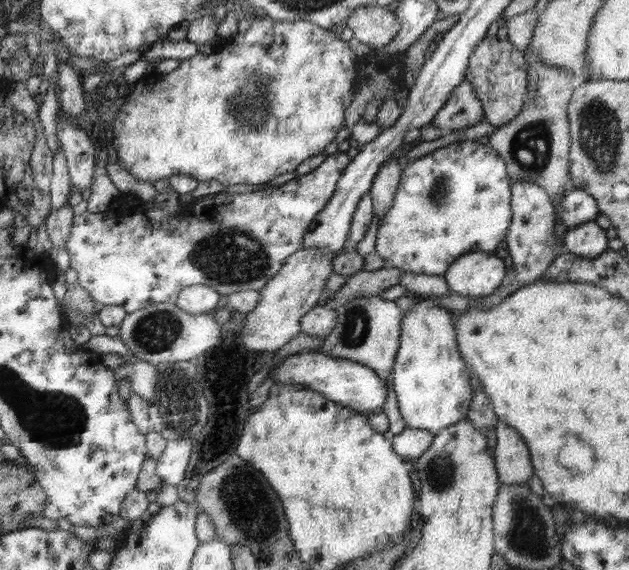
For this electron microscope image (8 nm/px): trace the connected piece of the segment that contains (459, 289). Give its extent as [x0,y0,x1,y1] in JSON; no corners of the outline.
[444,251,506,297]

